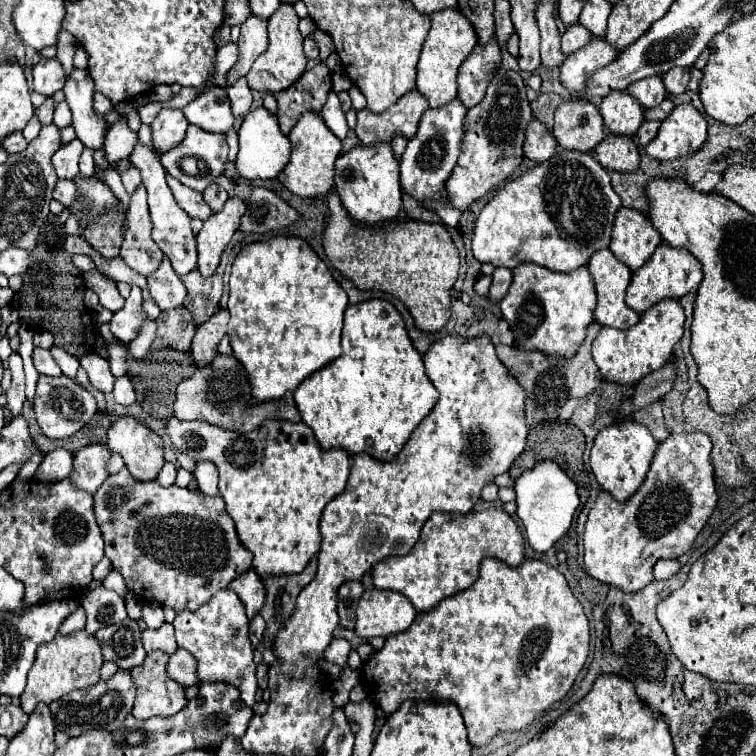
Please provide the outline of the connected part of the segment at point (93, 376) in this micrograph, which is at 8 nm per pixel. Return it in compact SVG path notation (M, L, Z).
M84 354L80 358L80 366L88 372L88 378L90 378L90 384L100 390L102 394L110 394L112 392L112 386L114 386L114 376L110 372L110 366L108 362L98 356L98 354Z

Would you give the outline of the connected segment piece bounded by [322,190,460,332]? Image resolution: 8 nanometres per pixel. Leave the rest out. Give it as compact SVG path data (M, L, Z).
M332 190L326 198L330 220L324 228L322 244L334 268L350 278L360 290L382 290L400 298L420 330L440 330L450 316L450 290L460 268L458 250L446 226L406 220L388 228L370 230L350 220L336 190Z

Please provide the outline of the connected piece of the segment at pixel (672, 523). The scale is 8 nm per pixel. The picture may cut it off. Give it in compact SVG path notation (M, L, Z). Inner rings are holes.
M704 432L670 434L656 448L644 484L636 490L634 496L630 496L626 502L618 502L606 490L598 494L588 514L586 530L584 530L584 568L592 578L616 586L624 592L636 592L652 582L652 568L658 560L676 560L692 546L692 542L704 528L706 520L712 516L718 500L714 488L714 468L712 468L710 452L712 452L712 442L710 436Z

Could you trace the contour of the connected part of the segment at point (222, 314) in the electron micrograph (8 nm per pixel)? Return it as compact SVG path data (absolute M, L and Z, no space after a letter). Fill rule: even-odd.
M220 308L214 316L210 316L204 324L200 324L196 328L196 334L192 340L192 350L190 350L196 366L204 366L214 360L214 356L218 354L218 344L220 344L222 336L226 334L228 320L230 320L228 312L224 308Z

